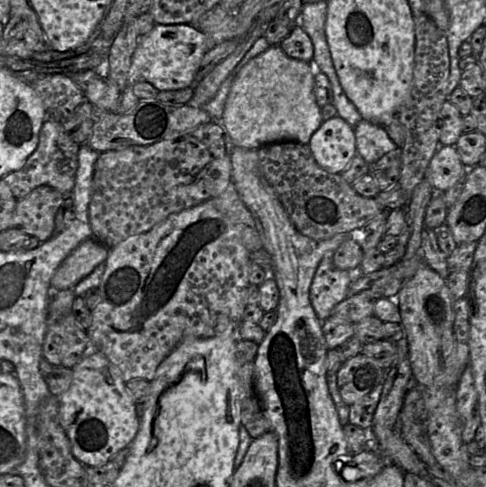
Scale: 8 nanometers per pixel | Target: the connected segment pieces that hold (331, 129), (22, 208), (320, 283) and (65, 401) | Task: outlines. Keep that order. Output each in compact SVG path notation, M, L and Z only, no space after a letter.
M340 116L322 122L308 145L317 164L329 173L342 173L357 154L354 128Z
M48 185L34 188L24 198L17 200L11 227L23 231L44 242L53 236L56 213L61 206L65 195Z
M328 253L323 257L310 287L310 302L321 321L326 320L333 308L349 295L350 285L362 275L359 268L337 268L333 263L333 254Z
M91 350L72 368L70 387L60 397L59 422L71 446L73 457L85 467L98 467L110 461L122 448L129 446L139 430L135 403L118 368L98 350Z

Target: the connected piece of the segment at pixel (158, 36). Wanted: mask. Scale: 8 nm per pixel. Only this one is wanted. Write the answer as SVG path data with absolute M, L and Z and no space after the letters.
M155 24L152 30L140 36L132 55L129 84L139 79L149 82L158 91L180 90L195 84L201 61L210 49L208 36L190 24Z

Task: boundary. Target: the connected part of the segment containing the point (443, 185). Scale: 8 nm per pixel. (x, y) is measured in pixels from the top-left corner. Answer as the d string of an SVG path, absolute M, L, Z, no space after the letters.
M439 146L433 156L425 177L436 192L445 192L459 181L468 169L462 163L455 146Z

